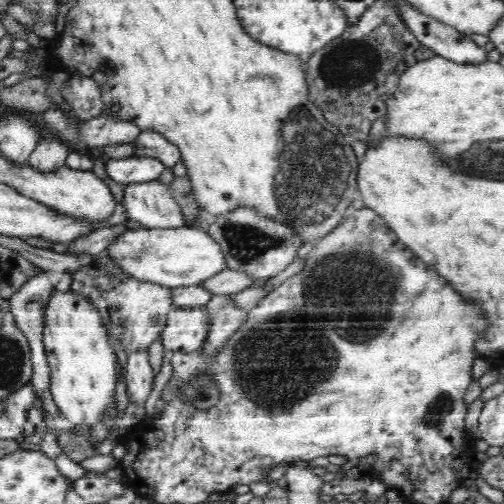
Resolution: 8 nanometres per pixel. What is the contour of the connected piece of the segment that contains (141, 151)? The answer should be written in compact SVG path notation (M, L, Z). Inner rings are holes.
M143 130L136 142L137 150L134 155L158 157L166 167L173 168L181 160L181 150L177 144L168 140L160 132Z

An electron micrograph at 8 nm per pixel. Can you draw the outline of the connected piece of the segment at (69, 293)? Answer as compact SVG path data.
M52 288L43 308L42 342L51 372L53 400L74 425L98 422L102 408L116 388L116 353L108 343L108 329L98 306L77 289Z

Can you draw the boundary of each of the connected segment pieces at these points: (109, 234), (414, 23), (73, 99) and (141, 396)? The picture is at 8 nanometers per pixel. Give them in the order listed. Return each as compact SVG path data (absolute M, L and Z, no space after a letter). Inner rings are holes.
M127 219L120 224L116 224L116 226L105 227L98 230L98 232L94 232L94 235L90 236L89 239L78 240L77 243L69 244L68 252L80 257L103 254L118 238L122 238L124 234L128 234L130 230L138 227L139 225Z
M401 3L404 19L413 29L421 44L436 50L435 54L445 56L458 64L484 64L496 55L489 52L482 40L468 39L462 32L450 25L440 23L438 19L414 9L406 3Z
M76 75L69 89L60 88L61 94L80 121L96 118L105 110L103 91L90 76Z
M148 346L130 350L127 354L125 380L128 380L129 392L132 392L129 396L131 403L144 403L147 400L154 378Z

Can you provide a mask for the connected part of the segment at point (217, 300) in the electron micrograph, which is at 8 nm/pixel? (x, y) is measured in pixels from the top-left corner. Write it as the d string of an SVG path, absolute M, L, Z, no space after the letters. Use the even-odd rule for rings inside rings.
M235 293L213 294L205 305L213 314L213 326L203 348L218 348L234 330L246 322L248 311L236 303Z

